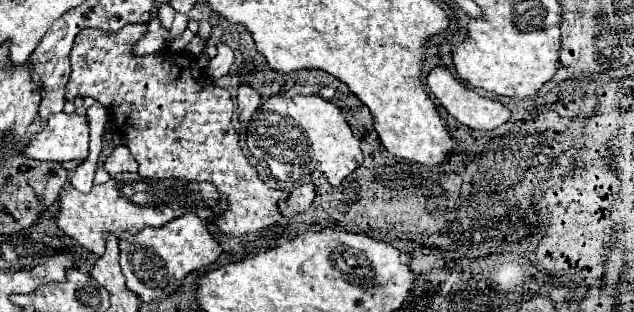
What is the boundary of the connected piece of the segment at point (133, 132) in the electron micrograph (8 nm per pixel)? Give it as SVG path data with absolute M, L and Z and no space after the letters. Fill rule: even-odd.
M124 25L120 33L104 33L100 29L84 29L76 35L70 63L72 75L68 81L68 101L76 97L92 97L106 105L110 113L110 123L116 127L116 133L128 139L128 149L138 161L138 173L146 179L184 179L184 181L208 181L220 189L222 195L228 197L228 209L214 219L218 229L230 237L240 237L246 233L254 233L272 225L282 223L282 215L278 203L288 199L286 191L270 189L258 175L250 161L244 157L236 129L232 127L232 97L226 89L220 87L204 87L206 73L200 69L198 61L188 53L172 53L168 49L134 57L134 43L146 33L146 25Z

